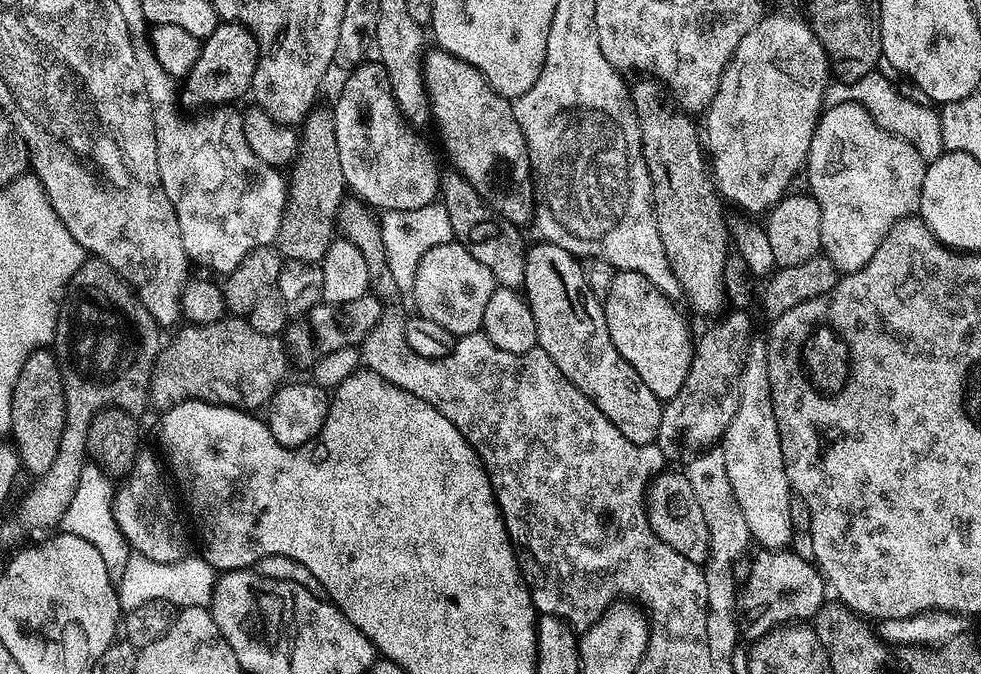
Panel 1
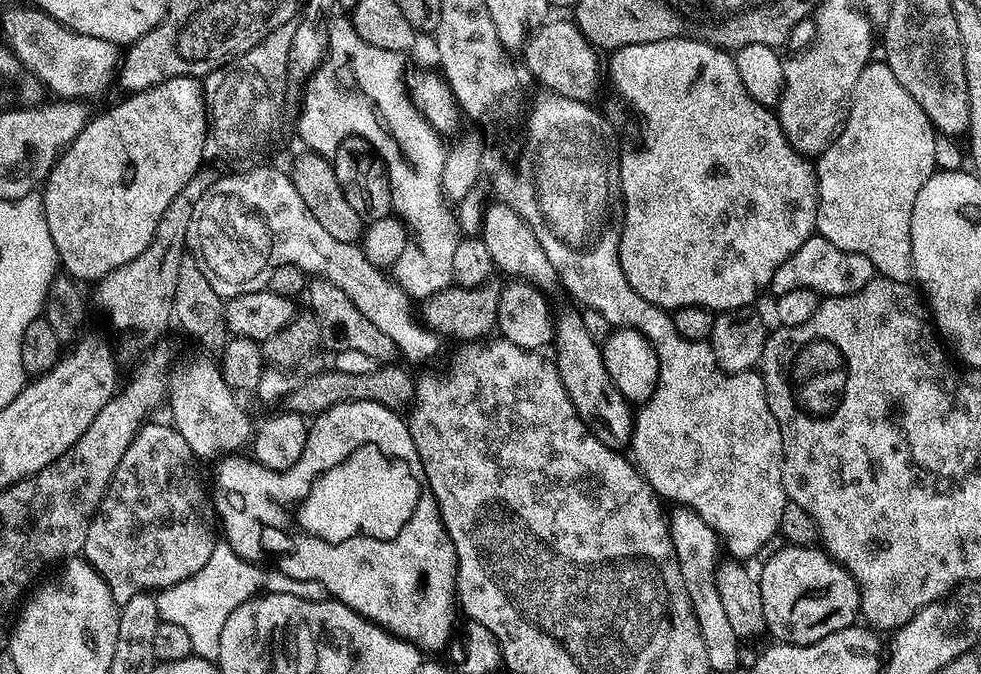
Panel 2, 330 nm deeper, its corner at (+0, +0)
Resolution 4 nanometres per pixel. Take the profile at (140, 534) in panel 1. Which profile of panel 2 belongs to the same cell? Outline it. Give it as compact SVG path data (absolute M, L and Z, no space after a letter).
M145 423L126 454L122 454L122 462L118 462L118 470L114 470L108 484L108 493L92 518L82 553L88 565L110 585L117 606L130 602L139 592L163 590L198 574L218 543L218 517L209 485L207 488L200 477L198 457L171 423L152 423Z

